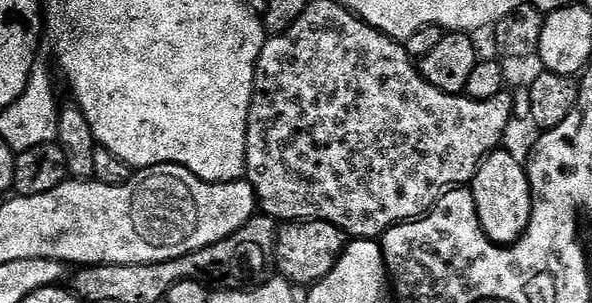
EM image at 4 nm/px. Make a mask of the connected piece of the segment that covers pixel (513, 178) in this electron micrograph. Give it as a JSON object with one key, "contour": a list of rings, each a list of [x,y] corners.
{"contour":[[[500,147],[494,153],[488,153],[483,158],[475,177],[471,180],[471,200],[475,202],[475,217],[481,223],[483,233],[495,245],[511,245],[527,230],[531,218],[531,178],[525,168],[524,162],[519,161],[511,153],[506,153],[506,148]]]}

